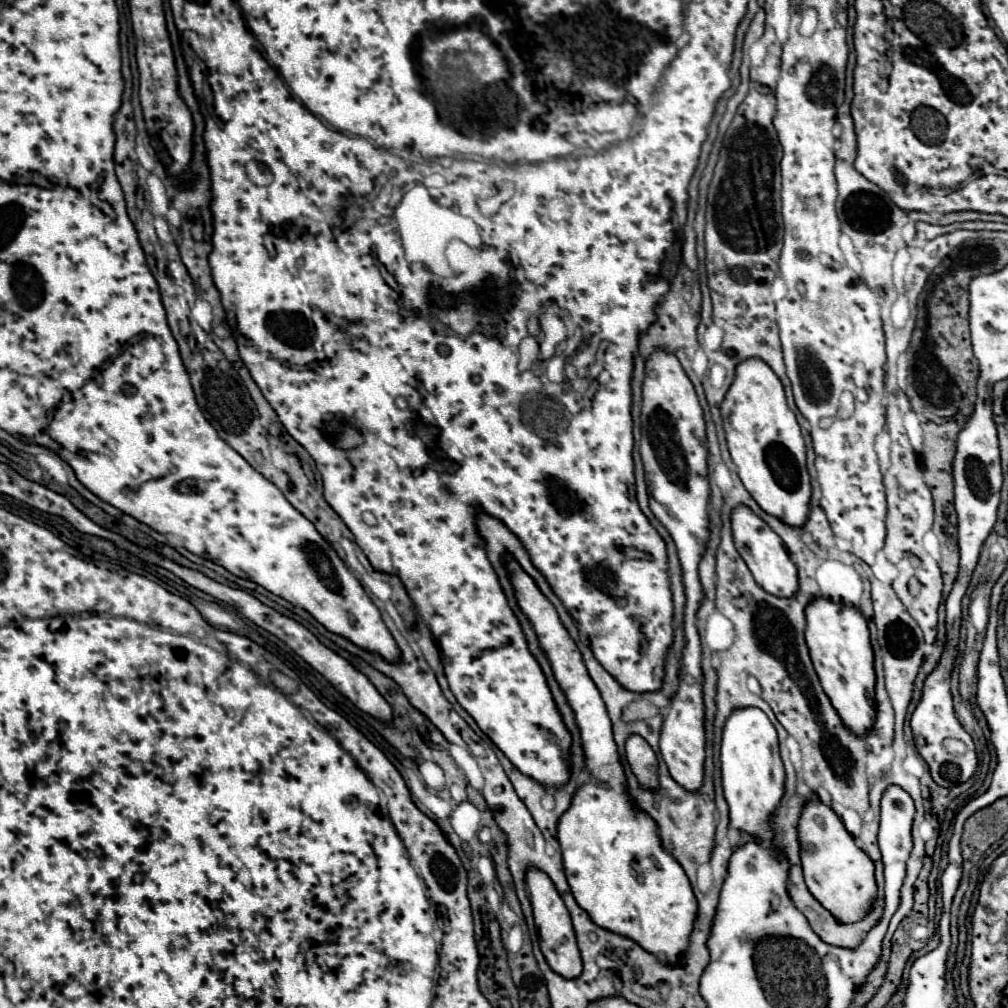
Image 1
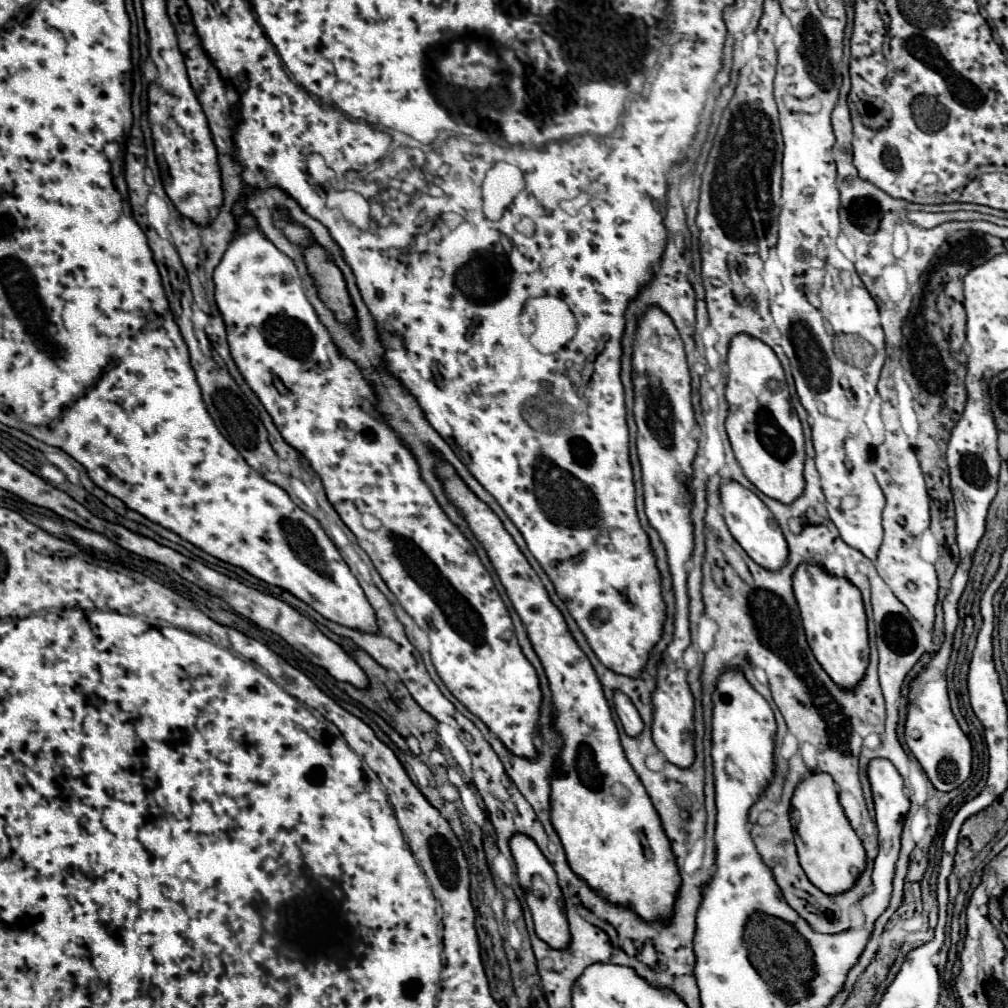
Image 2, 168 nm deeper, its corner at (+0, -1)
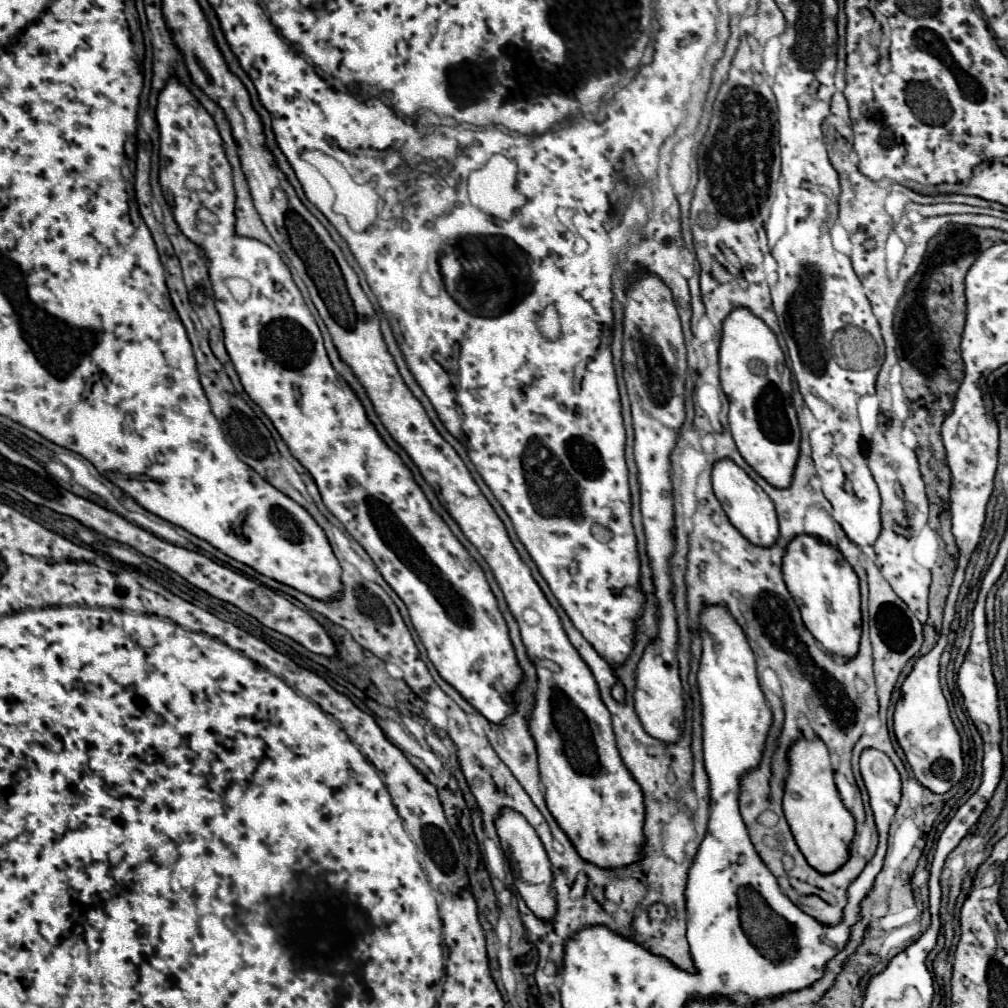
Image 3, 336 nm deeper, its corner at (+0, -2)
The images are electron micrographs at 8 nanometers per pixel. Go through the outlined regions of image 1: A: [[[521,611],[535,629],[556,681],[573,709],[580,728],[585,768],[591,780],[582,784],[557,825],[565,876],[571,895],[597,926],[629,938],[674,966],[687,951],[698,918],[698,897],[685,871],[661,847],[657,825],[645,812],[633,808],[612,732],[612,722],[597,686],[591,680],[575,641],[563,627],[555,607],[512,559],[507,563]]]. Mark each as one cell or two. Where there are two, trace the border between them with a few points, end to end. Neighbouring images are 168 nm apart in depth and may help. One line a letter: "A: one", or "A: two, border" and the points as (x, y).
A: one

